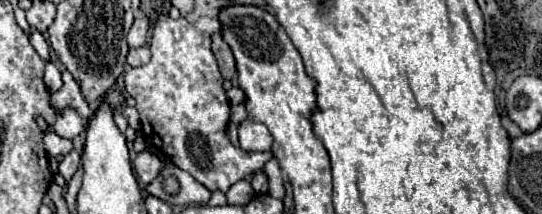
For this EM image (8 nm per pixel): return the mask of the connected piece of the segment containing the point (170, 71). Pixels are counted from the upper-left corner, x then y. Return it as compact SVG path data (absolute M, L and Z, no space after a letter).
M161 17L153 27L151 39L151 61L143 67L129 69L125 73L125 87L129 95L135 99L135 107L141 115L141 129L147 135L147 145L163 151L179 169L193 175L195 181L203 183L209 191L223 191L253 175L265 167L265 163L273 157L271 151L263 153L249 153L241 147L233 147L227 137L227 123L229 123L229 101L223 89L223 77L219 73L215 55L211 53L211 35L197 31L187 19L171 19Z

